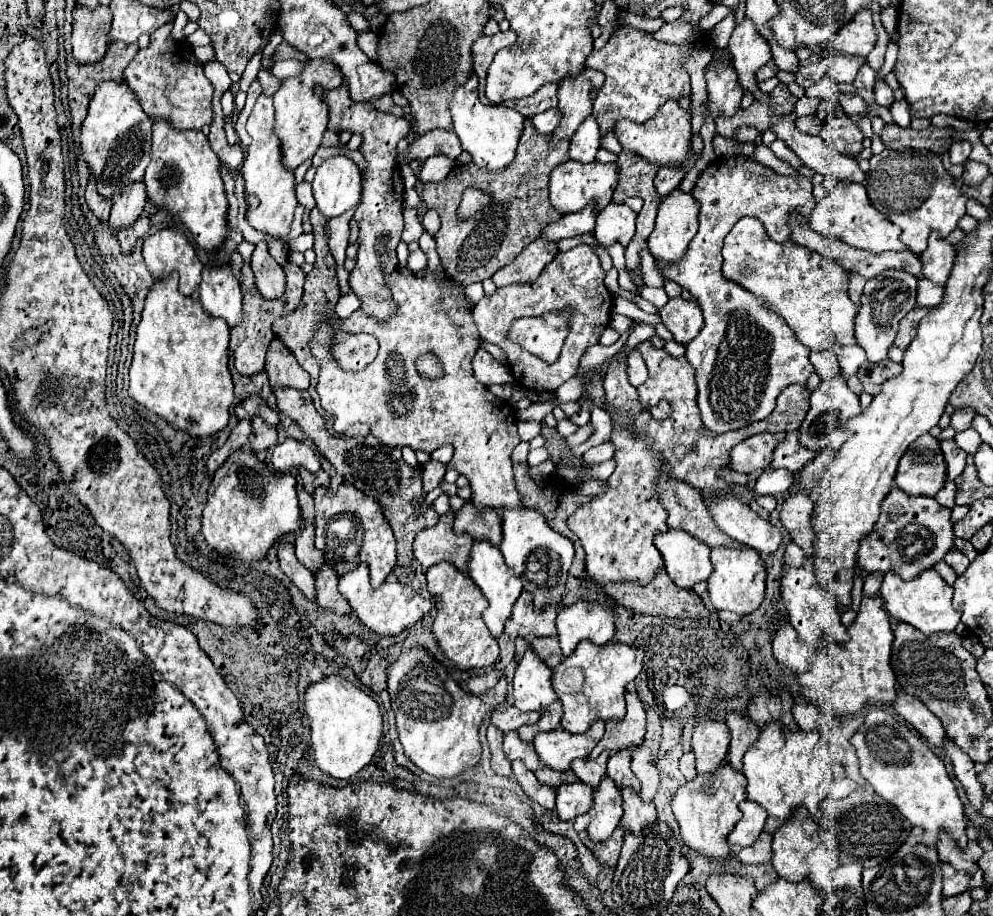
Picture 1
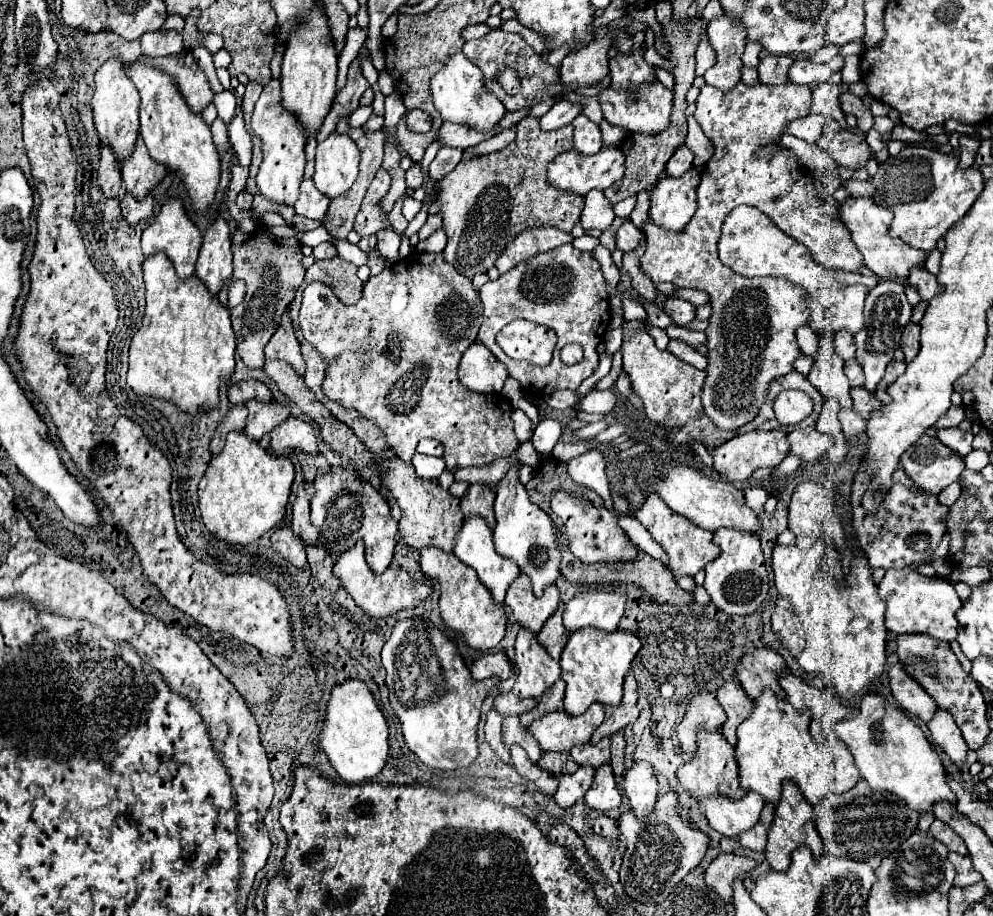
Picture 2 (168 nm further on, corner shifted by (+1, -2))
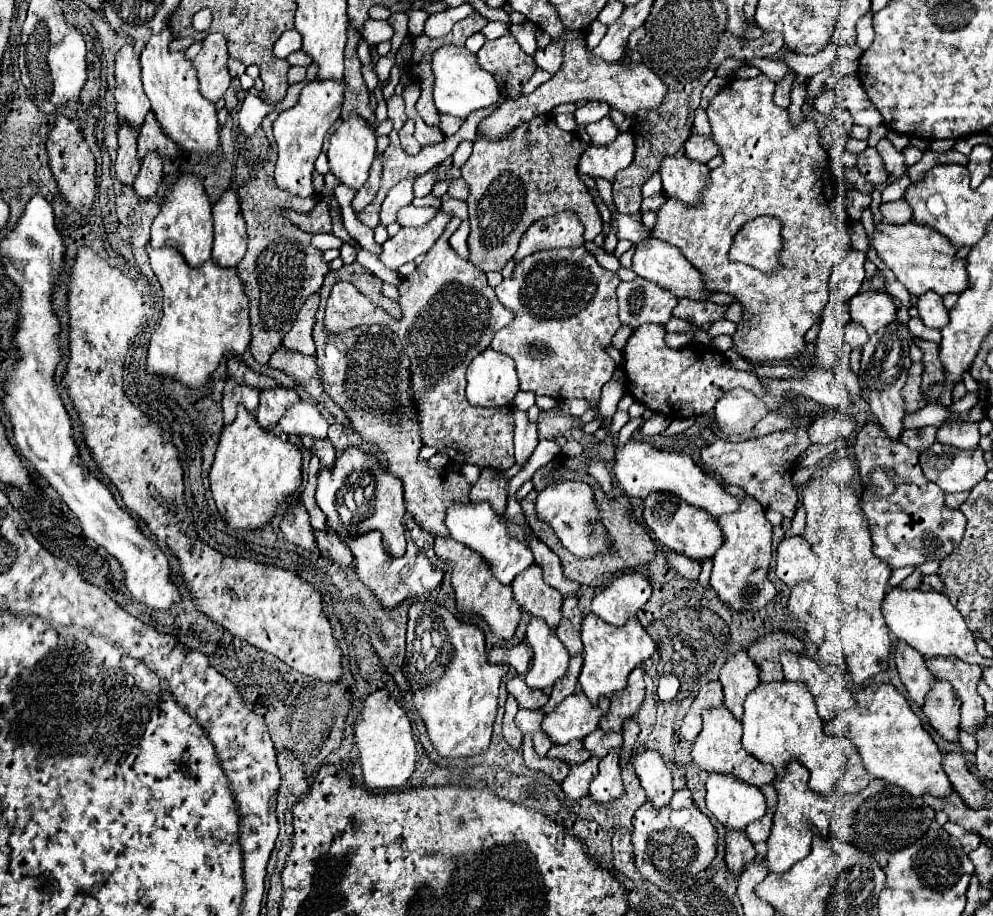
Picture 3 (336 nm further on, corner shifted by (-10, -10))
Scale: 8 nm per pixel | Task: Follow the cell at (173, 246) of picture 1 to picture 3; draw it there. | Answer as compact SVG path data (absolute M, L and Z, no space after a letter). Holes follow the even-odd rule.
M182 175L168 191L160 213L152 223L152 247L172 247L180 251L190 267L200 267L212 253L212 205L198 177Z

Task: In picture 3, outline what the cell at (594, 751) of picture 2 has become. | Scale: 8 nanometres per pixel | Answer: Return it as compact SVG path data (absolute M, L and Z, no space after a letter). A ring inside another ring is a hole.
M596 729L584 739L584 749L588 749L590 755L598 759L606 757L606 753L620 747L622 747L622 733L604 733L602 729Z

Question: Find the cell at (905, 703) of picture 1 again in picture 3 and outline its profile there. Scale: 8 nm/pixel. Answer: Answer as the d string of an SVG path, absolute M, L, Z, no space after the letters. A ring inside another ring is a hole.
M904 641L896 643L896 667L898 675L910 695L910 699L918 705L924 705L926 693L930 693L934 685L934 675L928 671L924 657L914 651Z

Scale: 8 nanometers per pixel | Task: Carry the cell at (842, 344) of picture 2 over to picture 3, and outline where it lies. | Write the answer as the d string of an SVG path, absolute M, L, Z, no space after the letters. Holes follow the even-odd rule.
M850 323L845 329L844 340L852 349L860 349L868 341L868 333L860 325Z

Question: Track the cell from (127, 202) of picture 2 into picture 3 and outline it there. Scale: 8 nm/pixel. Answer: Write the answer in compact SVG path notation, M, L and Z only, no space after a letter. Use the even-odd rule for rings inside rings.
M150 153L142 161L140 173L134 181L134 191L138 193L140 199L152 199L156 197L160 183L162 183L162 159L158 157L158 153Z

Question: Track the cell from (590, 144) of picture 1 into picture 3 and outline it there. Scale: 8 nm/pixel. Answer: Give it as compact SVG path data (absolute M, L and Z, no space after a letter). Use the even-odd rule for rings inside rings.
M604 117L596 123L590 123L586 127L586 133L594 145L610 145L618 137L618 129L610 121L610 117Z

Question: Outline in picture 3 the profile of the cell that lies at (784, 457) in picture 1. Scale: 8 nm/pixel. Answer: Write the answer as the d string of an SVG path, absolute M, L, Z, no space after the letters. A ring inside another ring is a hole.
M830 411L818 417L808 427L808 435L814 445L828 445L828 443L834 443L839 437L850 437L854 427L856 427L856 421L852 419L852 415L844 411Z

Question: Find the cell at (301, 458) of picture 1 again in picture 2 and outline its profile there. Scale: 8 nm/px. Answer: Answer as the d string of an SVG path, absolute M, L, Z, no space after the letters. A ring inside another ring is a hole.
M287 417L283 423L279 423L271 435L271 449L273 453L283 453L287 447L299 447L305 453L317 453L317 435L315 435L315 423Z

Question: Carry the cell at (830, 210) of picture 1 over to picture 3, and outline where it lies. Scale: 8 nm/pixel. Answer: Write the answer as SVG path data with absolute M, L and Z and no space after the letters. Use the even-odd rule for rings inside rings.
M904 223L904 225L874 225L872 247L878 257L886 263L886 267L896 275L896 279L908 289L910 295L920 297L926 291L936 291L938 295L946 293L962 293L968 287L966 263L964 259L954 259L956 249L946 237L940 237L934 229Z

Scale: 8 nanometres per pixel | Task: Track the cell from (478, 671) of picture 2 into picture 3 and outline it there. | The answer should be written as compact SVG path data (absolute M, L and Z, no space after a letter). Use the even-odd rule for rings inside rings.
M520 643L520 645L512 645L512 647L494 647L488 655L488 661L494 663L494 665L500 665L500 663L506 663L510 665L518 675L524 675L528 671L528 665L530 665L530 657L532 657L532 651L526 643Z

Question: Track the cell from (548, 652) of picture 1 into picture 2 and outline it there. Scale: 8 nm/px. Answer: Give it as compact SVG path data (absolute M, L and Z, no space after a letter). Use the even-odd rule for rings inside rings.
M561 601L559 603L559 609L547 619L547 623L543 625L543 629L537 633L537 639L541 641L541 645L556 660L560 659L561 651L563 651L563 647L567 643L567 633L565 633L565 627L563 627L563 621L561 621L563 609L565 609L565 603Z

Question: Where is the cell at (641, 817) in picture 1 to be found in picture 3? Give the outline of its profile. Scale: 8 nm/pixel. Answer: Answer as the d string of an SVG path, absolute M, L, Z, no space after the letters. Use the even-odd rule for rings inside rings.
M642 749L634 761L636 775L640 779L642 789L646 791L646 799L654 805L654 809L664 809L674 795L672 789L672 773L660 753Z

